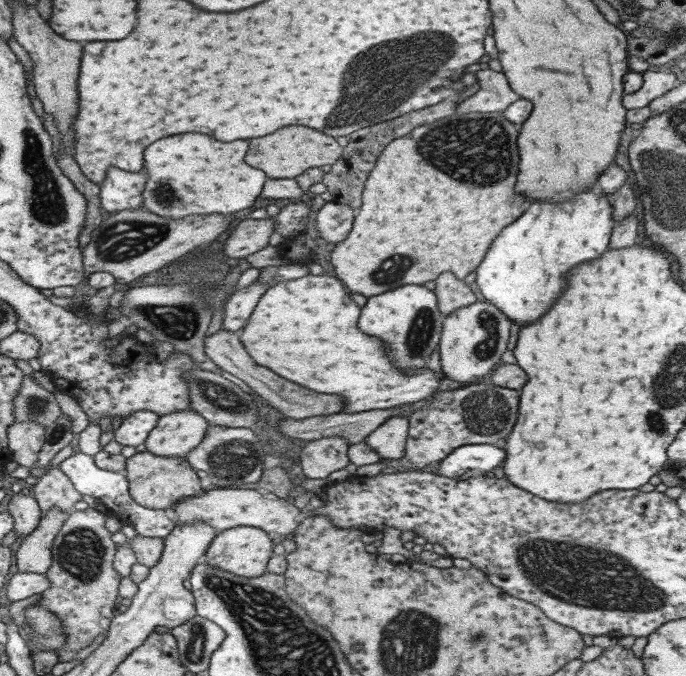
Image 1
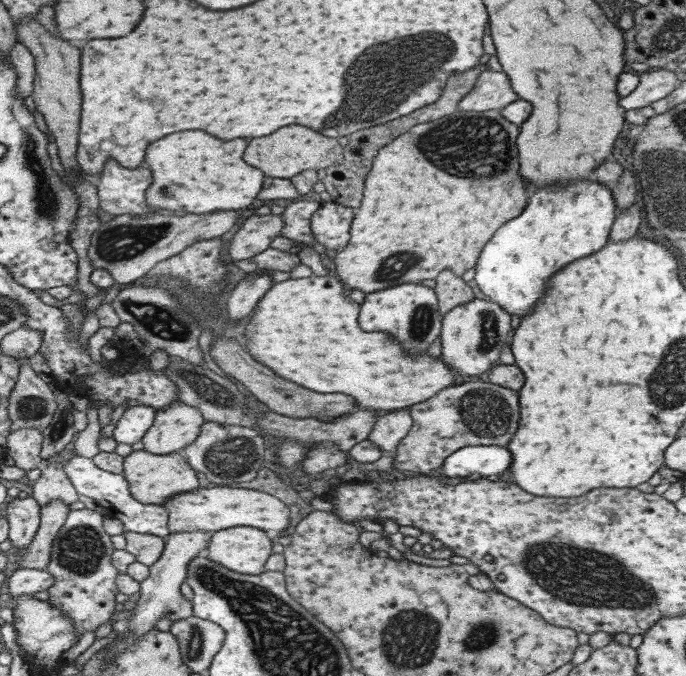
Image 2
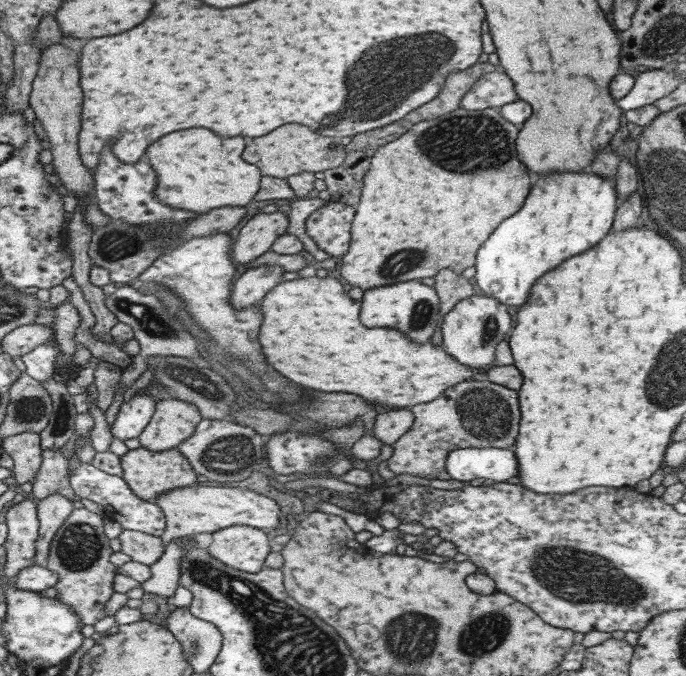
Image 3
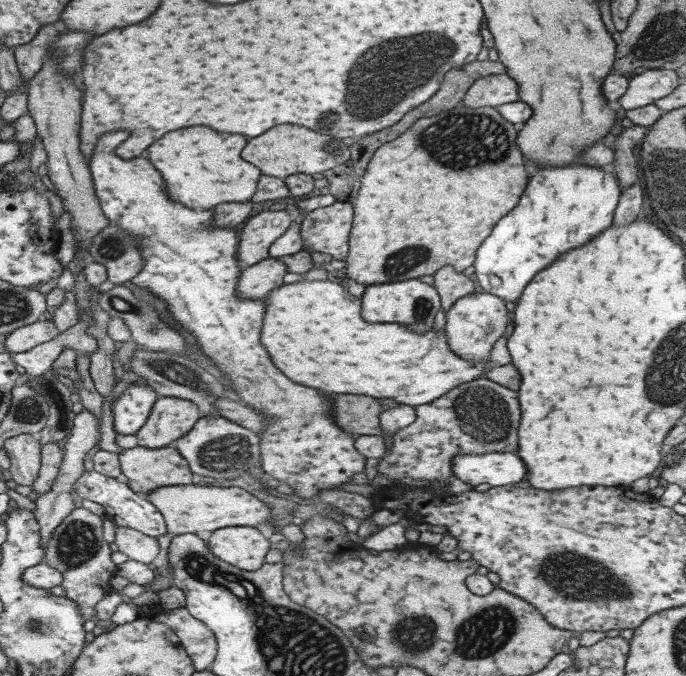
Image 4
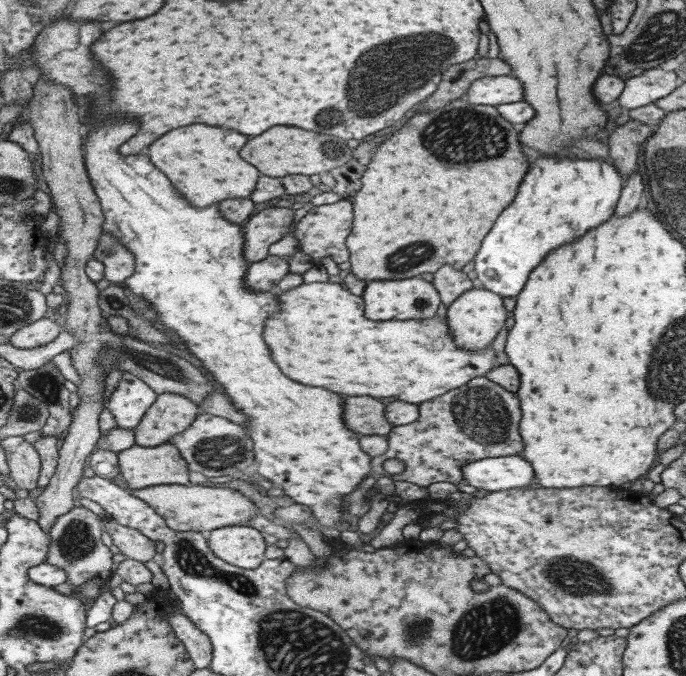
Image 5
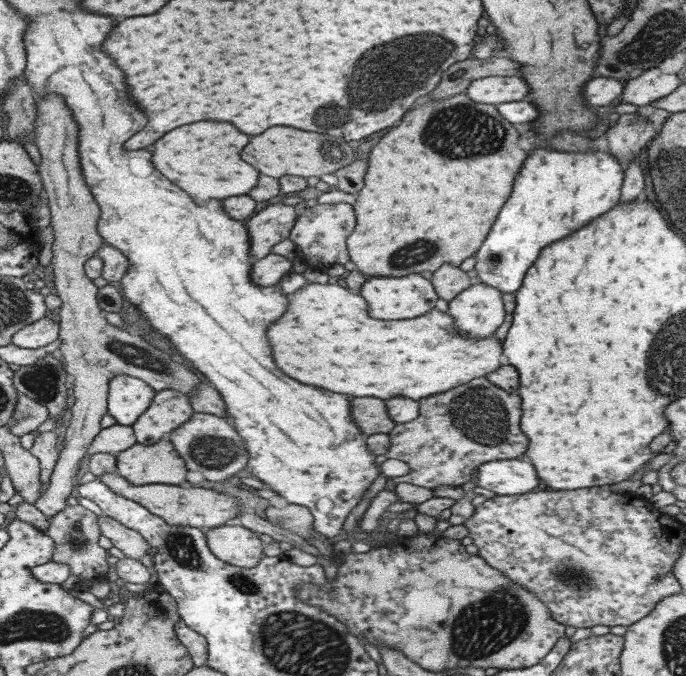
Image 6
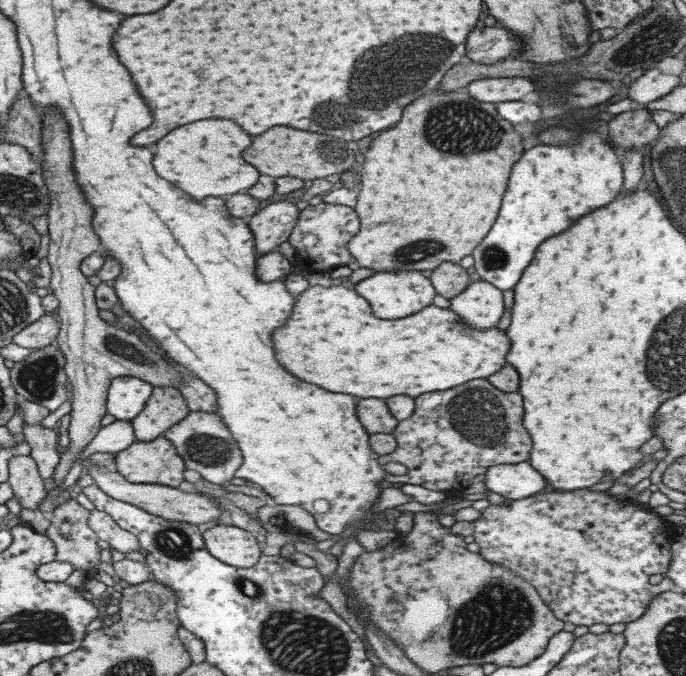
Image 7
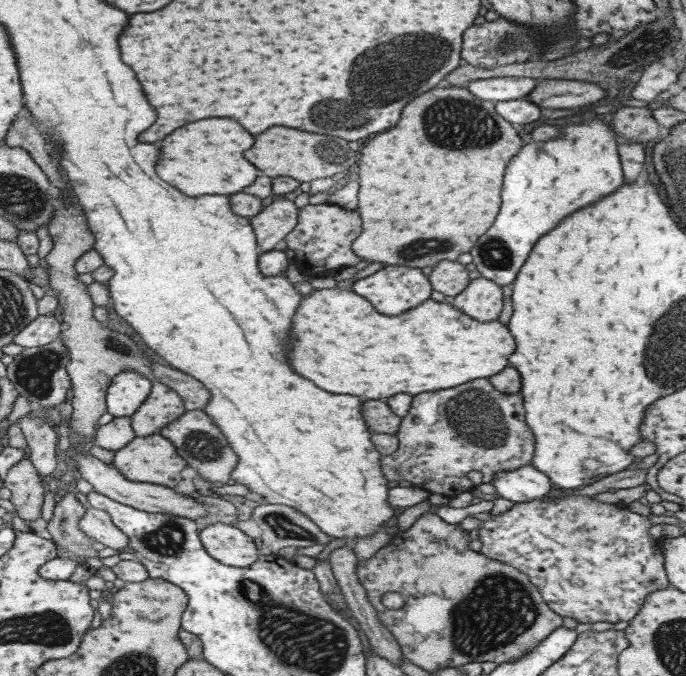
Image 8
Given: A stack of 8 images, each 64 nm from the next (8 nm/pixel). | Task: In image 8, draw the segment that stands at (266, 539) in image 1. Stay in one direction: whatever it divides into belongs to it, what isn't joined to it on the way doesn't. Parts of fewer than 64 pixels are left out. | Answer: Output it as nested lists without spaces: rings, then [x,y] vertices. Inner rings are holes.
[[[218,522],[199,532],[210,556],[226,566],[246,568],[258,560],[260,551],[254,539],[232,525]]]

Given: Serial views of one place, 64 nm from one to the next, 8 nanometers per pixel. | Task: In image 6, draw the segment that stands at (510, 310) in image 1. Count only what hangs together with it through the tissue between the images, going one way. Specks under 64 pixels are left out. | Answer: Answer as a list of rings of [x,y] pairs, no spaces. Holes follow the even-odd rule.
[[[536,150],[524,162],[510,200],[504,204],[494,226],[474,254],[476,281],[502,293],[514,294],[546,244],[570,236],[570,230],[586,226],[618,204],[622,172],[623,166],[604,152],[548,154],[548,150]]]

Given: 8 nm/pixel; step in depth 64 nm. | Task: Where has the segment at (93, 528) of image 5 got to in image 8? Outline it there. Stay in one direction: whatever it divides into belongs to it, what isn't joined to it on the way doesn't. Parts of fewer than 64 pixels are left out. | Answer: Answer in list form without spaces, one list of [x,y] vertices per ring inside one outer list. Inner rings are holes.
[[[69,488],[62,500],[55,504],[52,519],[48,522],[48,532],[57,546],[57,556],[72,558],[77,564],[85,564],[88,558],[97,558],[94,539],[80,529],[80,520],[86,509],[75,496],[76,490]]]

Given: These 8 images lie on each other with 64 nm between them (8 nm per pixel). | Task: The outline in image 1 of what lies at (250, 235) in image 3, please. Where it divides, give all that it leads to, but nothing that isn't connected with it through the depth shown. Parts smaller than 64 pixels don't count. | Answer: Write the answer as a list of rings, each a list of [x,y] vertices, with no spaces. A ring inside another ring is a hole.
[[[274,218],[239,221],[224,244],[224,254],[230,258],[246,258],[269,245],[270,235],[276,231]]]

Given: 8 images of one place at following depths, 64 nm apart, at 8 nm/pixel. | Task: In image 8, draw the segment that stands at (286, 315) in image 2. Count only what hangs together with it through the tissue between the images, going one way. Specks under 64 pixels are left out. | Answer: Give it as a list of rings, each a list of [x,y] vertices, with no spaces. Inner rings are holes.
[[[344,288],[314,290],[308,294],[294,314],[294,324],[290,330],[290,348],[286,358],[290,366],[300,376],[306,376],[318,388],[334,394],[352,394],[364,400],[388,398],[400,392],[420,394],[432,390],[454,388],[468,380],[488,379],[508,366],[508,356],[514,352],[514,336],[508,326],[498,319],[480,321],[460,312],[451,301],[426,300],[406,311],[402,316],[382,316],[368,300]]]

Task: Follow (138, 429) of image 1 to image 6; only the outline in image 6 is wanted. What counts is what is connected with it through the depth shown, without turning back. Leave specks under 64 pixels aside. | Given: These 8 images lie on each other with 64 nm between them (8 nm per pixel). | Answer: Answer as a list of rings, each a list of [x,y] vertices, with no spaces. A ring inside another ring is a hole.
[[[118,375],[110,380],[107,396],[107,413],[116,419],[118,424],[132,425],[150,406],[155,390],[143,380],[128,375]]]

